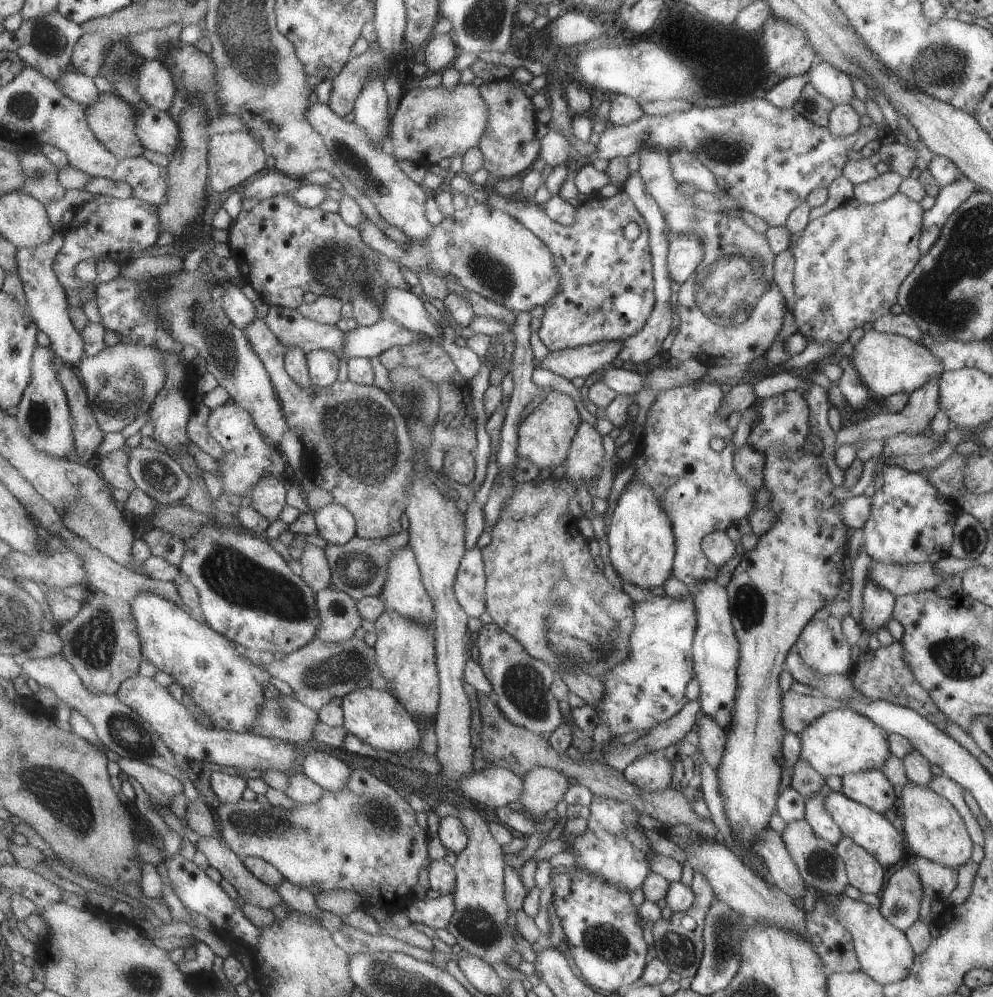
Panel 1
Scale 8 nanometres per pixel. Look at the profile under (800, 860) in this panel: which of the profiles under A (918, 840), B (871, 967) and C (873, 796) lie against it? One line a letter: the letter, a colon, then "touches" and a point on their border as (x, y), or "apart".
A: apart
B: touches (827, 894)
C: apart

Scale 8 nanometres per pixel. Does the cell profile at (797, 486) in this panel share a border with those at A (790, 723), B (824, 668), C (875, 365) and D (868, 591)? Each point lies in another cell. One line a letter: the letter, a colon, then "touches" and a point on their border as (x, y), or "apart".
A: touches (780, 714)
B: touches (799, 633)
C: apart
D: apart

